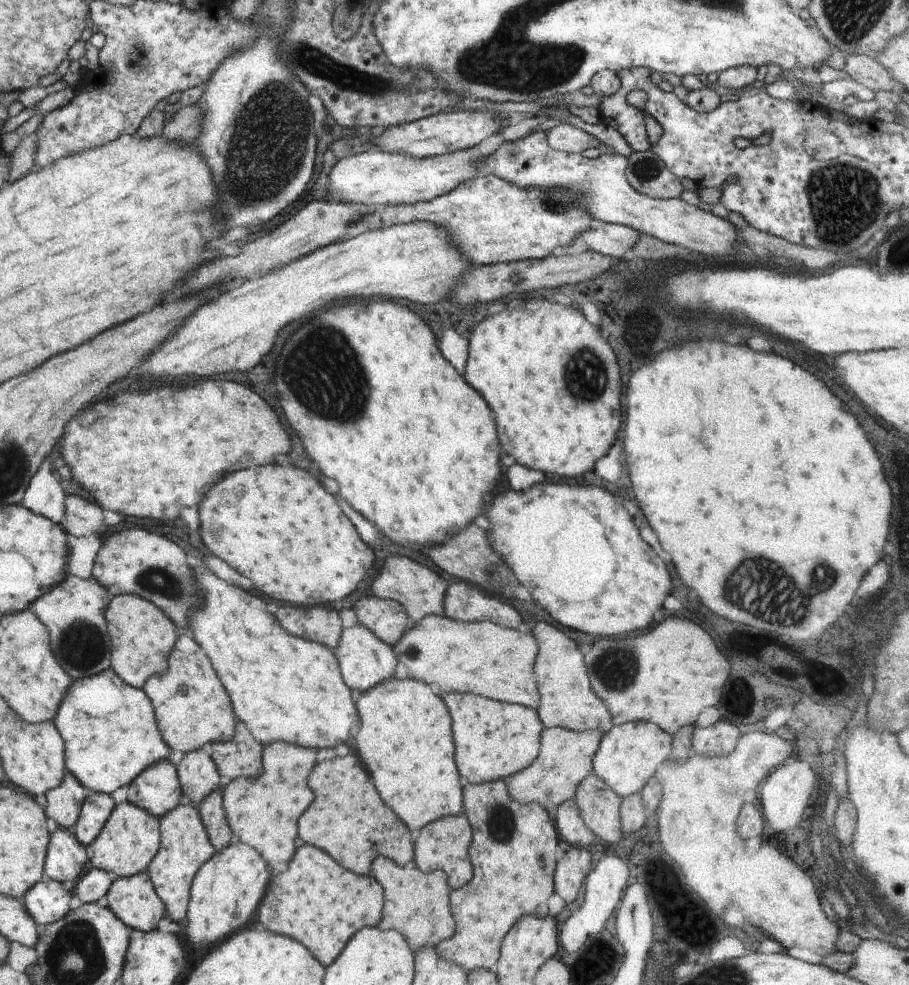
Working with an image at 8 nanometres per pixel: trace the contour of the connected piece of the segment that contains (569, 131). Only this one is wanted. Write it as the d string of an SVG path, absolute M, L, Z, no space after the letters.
M570 124L554 126L546 131L546 136L550 148L570 154L580 154L590 148L599 148L601 144L596 136Z

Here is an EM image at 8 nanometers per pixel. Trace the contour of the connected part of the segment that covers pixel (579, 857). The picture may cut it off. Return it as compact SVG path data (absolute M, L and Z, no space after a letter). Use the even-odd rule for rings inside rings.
M576 846L568 850L561 860L558 860L554 874L555 892L568 905L578 898L582 883L592 869L591 863L590 849Z

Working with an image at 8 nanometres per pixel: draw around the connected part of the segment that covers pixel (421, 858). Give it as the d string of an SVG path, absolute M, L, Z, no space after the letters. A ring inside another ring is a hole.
M458 812L454 816L446 816L426 824L418 832L418 838L414 842L413 865L420 872L432 872L441 870L447 874L450 888L460 888L470 882L472 878L473 866L468 854L468 848L472 844L472 828L470 822L463 812Z

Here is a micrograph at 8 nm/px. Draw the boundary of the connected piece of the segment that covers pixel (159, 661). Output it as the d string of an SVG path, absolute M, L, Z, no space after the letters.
M118 594L108 604L107 624L111 637L111 670L134 688L142 688L154 674L164 674L168 668L168 654L176 638L174 624L160 608L136 594Z

